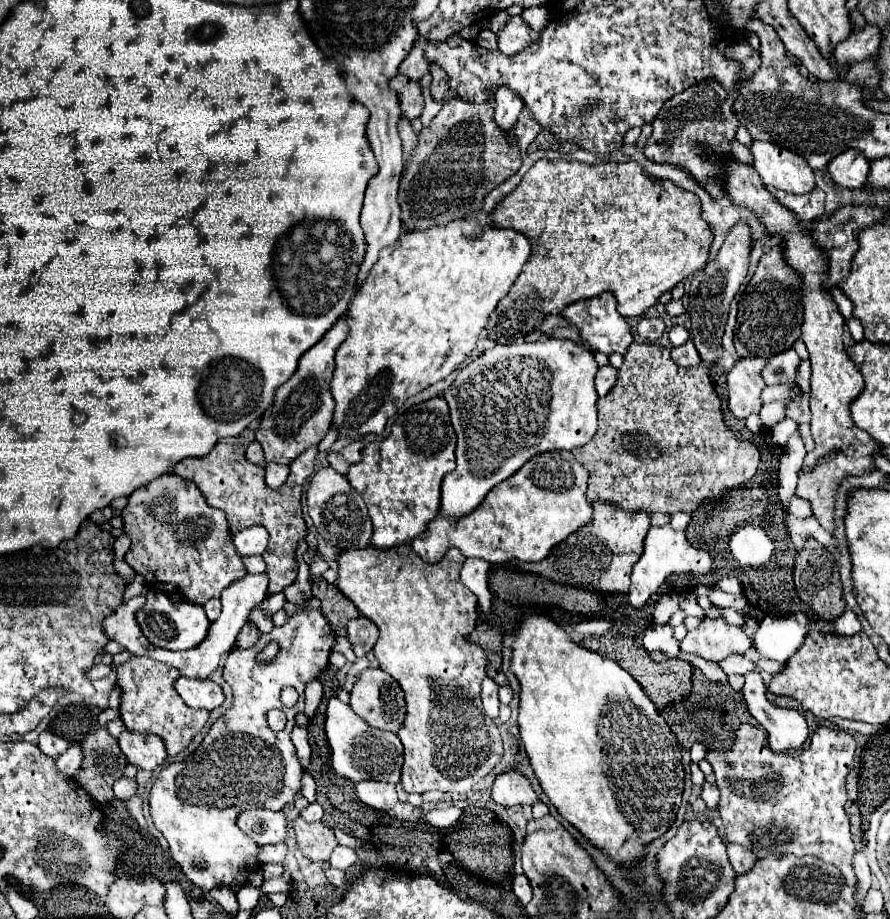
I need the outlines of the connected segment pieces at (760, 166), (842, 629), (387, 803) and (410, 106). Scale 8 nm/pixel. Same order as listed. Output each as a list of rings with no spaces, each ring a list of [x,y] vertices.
[[[758,140],[750,144],[750,152],[754,158],[752,166],[758,170],[762,182],[768,188],[806,194],[816,186],[814,170],[802,156],[786,148],[780,148],[772,142],[758,142]]]
[[[846,610],[842,616],[838,616],[838,620],[834,622],[834,626],[836,626],[836,632],[844,634],[844,636],[852,636],[852,634],[856,634],[856,632],[862,630],[860,620],[856,618],[856,614],[852,610]]]
[[[376,780],[358,782],[356,784],[356,796],[366,806],[370,806],[374,810],[382,810],[382,812],[388,812],[398,802],[398,794],[396,794],[394,784],[376,782]]]
[[[398,74],[388,82],[388,86],[398,94],[402,116],[406,116],[408,120],[418,118],[424,108],[424,98],[422,98],[422,90],[420,90],[418,82]]]

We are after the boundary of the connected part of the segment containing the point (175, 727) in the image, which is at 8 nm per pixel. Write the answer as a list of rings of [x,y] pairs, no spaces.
[[[134,656],[132,660],[118,666],[118,686],[122,688],[122,704],[120,704],[120,718],[126,724],[128,732],[134,734],[156,734],[164,740],[168,758],[178,756],[192,738],[204,728],[208,720],[208,710],[194,710],[188,708],[182,698],[178,696],[174,684],[180,678],[178,670],[166,666],[162,662],[154,662],[152,658]]]

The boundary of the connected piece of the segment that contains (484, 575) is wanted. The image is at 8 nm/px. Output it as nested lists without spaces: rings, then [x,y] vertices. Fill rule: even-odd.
[[[466,558],[460,571],[463,584],[466,584],[478,598],[478,606],[482,614],[490,614],[490,590],[488,590],[488,570],[490,564],[486,564],[482,558]]]

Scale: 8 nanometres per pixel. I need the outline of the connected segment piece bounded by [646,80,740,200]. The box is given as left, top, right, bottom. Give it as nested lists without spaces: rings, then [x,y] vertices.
[[[712,80],[698,82],[698,86],[692,86],[690,90],[684,90],[682,94],[676,94],[662,106],[656,120],[652,122],[652,136],[646,144],[646,156],[656,162],[678,162],[680,166],[688,168],[692,176],[698,180],[702,188],[706,188],[716,200],[724,198],[722,182],[718,182],[718,166],[714,162],[702,162],[698,156],[696,144],[704,144],[714,152],[714,158],[726,158],[730,154],[730,144],[734,140],[736,128],[740,126],[738,118],[734,118],[732,112],[734,94],[724,92],[722,88],[712,88]]]

